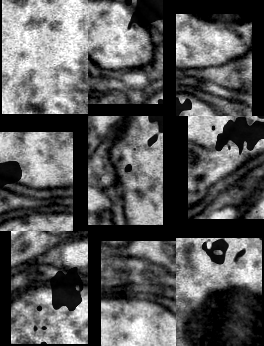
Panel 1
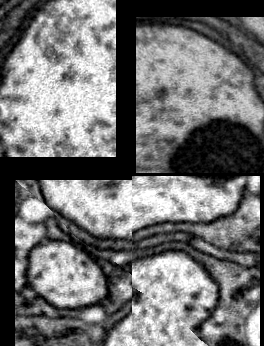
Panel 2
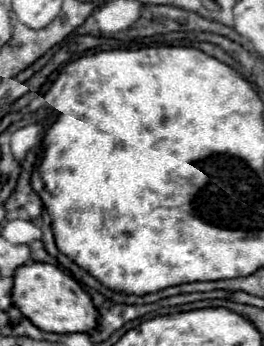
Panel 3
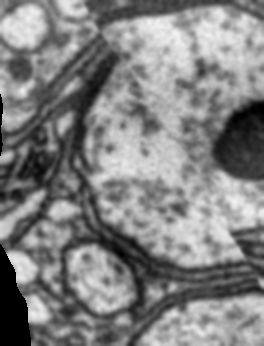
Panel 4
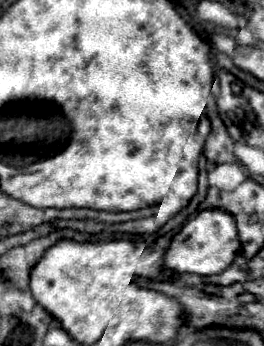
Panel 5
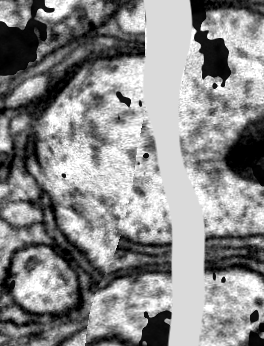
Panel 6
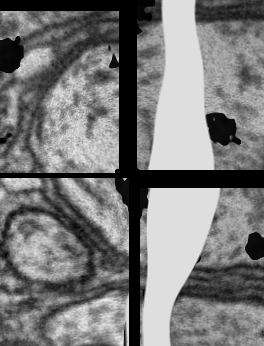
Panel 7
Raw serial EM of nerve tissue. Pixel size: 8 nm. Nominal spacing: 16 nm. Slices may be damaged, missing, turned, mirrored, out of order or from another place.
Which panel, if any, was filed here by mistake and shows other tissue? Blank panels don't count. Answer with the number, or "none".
none

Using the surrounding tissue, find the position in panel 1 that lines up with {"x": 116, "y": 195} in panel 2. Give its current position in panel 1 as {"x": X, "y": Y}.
{"x": 24, "y": 139}

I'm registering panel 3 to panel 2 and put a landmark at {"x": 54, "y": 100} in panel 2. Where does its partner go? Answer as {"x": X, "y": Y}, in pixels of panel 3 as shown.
{"x": 103, "y": 167}

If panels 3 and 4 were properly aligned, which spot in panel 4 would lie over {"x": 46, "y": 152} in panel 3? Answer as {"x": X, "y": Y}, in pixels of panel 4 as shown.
{"x": 85, "y": 132}

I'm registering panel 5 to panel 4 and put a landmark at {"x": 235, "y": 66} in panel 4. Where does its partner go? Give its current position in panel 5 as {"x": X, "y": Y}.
{"x": 45, "y": 49}

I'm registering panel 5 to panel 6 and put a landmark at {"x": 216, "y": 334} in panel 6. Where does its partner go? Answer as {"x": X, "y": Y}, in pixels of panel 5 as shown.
{"x": 89, "y": 317}

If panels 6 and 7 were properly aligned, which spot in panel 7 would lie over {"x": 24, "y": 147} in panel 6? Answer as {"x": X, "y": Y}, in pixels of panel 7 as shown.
{"x": 29, "y": 122}

